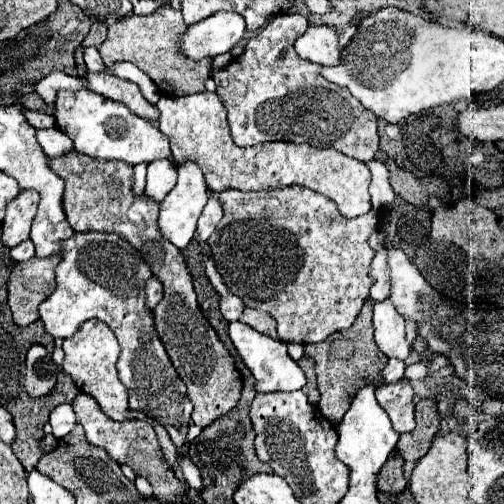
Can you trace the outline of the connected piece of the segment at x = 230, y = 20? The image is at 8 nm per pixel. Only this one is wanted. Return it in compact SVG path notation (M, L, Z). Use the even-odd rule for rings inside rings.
M221 12L187 28L187 32L181 36L181 46L189 58L197 60L231 52L243 34L243 18L235 12Z

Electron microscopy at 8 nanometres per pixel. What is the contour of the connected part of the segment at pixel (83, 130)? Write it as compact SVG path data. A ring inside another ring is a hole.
M63 90L59 92L55 106L59 130L63 130L75 142L75 150L79 150L81 154L101 160L121 160L131 166L141 162L153 162L159 158L169 158L171 154L169 140L159 134L159 128L153 122L135 116L125 104L107 100L97 92Z

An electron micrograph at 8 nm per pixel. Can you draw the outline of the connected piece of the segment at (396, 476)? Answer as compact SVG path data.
M393 450L377 474L377 490L379 492L393 492L399 494L407 486L403 476L403 458L397 450Z

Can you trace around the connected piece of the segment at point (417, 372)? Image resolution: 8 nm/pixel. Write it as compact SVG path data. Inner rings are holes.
M415 362L415 364L409 364L405 368L405 378L407 380L417 380L417 378L425 378L427 376L427 368L421 364L421 362Z

